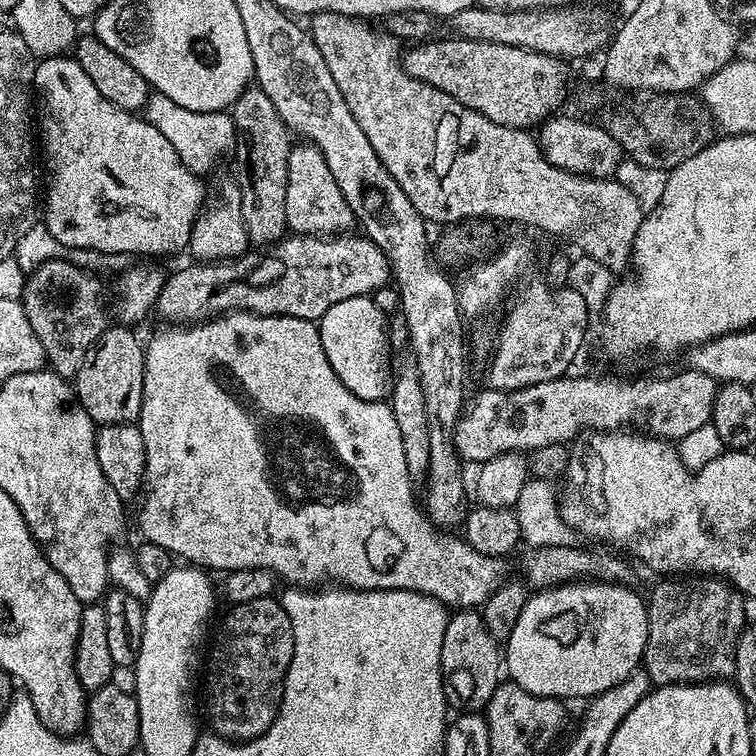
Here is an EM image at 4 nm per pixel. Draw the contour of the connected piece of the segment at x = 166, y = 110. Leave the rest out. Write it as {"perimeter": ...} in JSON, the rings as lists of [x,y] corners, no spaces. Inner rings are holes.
{"perimeter":[[[153,91],[148,98],[148,104],[142,110],[145,120],[158,130],[178,150],[178,158],[191,172],[205,174],[224,155],[231,153],[236,146],[236,127],[231,115],[227,111],[223,112],[199,112],[198,110],[186,110],[186,106],[178,106],[178,102],[166,98],[166,94]]]}

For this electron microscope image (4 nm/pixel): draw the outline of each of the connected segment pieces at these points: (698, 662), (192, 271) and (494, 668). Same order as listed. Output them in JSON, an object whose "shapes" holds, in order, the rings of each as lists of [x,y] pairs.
{"shapes":[[[[664,578],[661,584],[652,588],[652,593],[647,593],[646,603],[648,606],[648,637],[644,647],[643,671],[647,672],[652,679],[653,685],[663,686],[666,684],[702,684],[705,682],[724,682],[735,677],[735,648],[738,646],[740,635],[746,629],[744,618],[745,597],[737,592],[731,584],[720,578]]],[[[339,234],[339,235],[285,235],[284,239],[265,247],[263,250],[249,250],[244,255],[238,257],[237,260],[217,260],[215,262],[188,262],[185,268],[180,268],[176,273],[169,275],[164,281],[162,290],[156,299],[154,309],[155,315],[160,315],[164,322],[172,326],[188,326],[193,322],[203,322],[205,320],[215,320],[217,316],[223,316],[229,312],[253,312],[259,316],[293,316],[294,318],[302,318],[318,322],[326,314],[326,310],[330,310],[330,306],[335,306],[337,302],[342,302],[346,298],[358,298],[359,296],[372,296],[373,293],[385,287],[390,280],[390,265],[386,254],[382,254],[382,250],[378,250],[378,246],[374,246],[374,242],[370,242],[363,235],[357,234]]],[[[456,610],[449,615],[446,634],[442,634],[440,679],[444,681],[449,709],[460,714],[487,709],[494,690],[502,683],[502,648],[490,630],[486,630],[479,611]]]]}

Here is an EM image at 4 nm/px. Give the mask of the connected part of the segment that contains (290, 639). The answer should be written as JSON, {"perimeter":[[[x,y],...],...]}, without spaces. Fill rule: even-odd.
{"perimeter":[[[271,595],[266,597],[254,598],[253,601],[242,602],[241,604],[233,604],[228,608],[229,612],[225,614],[224,621],[220,624],[220,637],[216,640],[216,645],[212,648],[212,653],[207,653],[206,668],[208,664],[208,673],[203,673],[202,684],[204,680],[204,688],[208,691],[208,720],[211,731],[217,736],[224,736],[228,740],[243,742],[245,740],[253,740],[258,738],[265,732],[274,722],[274,718],[280,709],[282,702],[282,694],[284,693],[284,679],[286,678],[286,670],[290,670],[290,658],[294,658],[294,630],[290,626],[290,617],[287,616],[286,610],[280,605],[279,599],[273,598]]]}

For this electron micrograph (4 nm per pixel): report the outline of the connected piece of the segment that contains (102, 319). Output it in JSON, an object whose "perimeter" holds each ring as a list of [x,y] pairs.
{"perimeter":[[[63,259],[46,261],[30,272],[22,303],[42,350],[47,367],[65,378],[75,378],[92,343],[110,327],[110,312],[104,309],[104,284],[99,275]]]}

